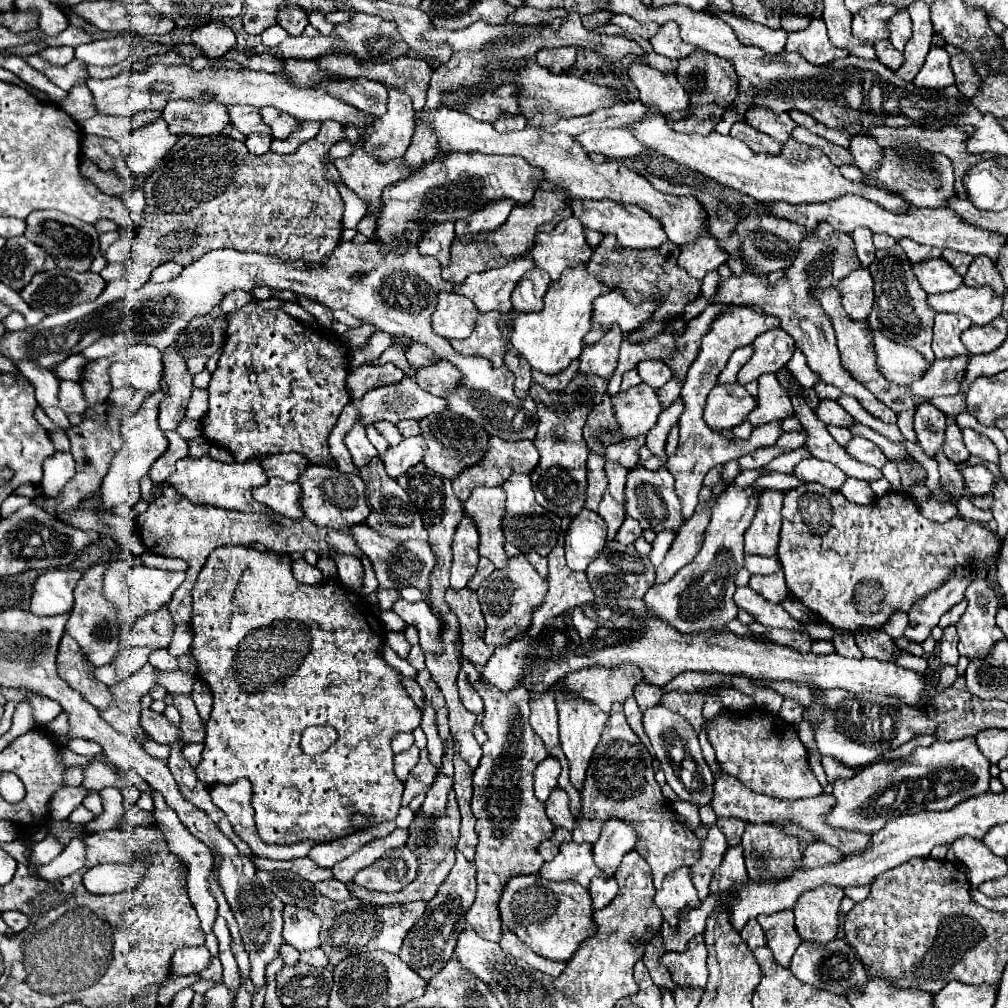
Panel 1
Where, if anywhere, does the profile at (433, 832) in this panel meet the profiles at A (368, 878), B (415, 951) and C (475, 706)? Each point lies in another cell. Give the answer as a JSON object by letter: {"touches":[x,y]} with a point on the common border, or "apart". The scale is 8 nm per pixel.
{"A":{"touches":[395,891]},"B":{"touches":[444,879]},"C":"apart"}

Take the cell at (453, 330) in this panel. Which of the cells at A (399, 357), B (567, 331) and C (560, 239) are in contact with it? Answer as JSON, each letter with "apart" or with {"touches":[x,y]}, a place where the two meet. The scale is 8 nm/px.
{"A":"apart","B":"apart","C":"apart"}

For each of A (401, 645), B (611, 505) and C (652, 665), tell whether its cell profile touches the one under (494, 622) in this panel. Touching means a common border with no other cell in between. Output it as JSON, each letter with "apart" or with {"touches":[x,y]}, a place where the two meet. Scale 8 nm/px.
{"A":"apart","B":"apart","C":{"touches":[530,619]}}

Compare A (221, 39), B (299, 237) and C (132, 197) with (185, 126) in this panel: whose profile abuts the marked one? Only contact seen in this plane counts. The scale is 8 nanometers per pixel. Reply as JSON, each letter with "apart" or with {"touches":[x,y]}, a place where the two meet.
{"A":"apart","B":{"touches":[209,135]},"C":"apart"}

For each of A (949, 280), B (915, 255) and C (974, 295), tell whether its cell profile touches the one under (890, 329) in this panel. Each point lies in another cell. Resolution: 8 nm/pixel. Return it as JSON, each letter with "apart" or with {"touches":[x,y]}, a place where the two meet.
{"A":{"touches":[918,281]},"B":{"touches":[905,253]},"C":{"touches":[930,305]}}

